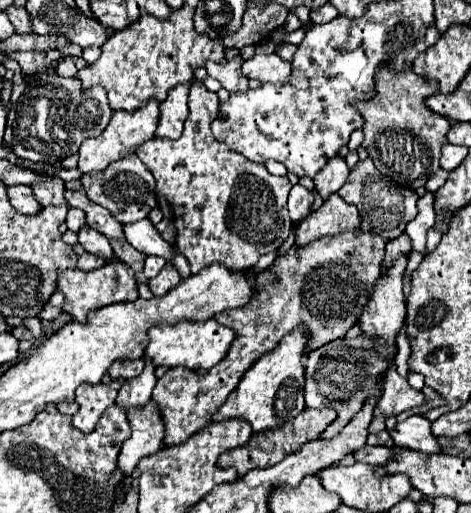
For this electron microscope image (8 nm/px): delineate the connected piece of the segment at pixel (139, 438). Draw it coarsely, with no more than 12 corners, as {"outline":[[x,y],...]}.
{"outline":[[155,401],[131,409],[119,453],[125,481],[137,459],[159,451],[165,423]]}

